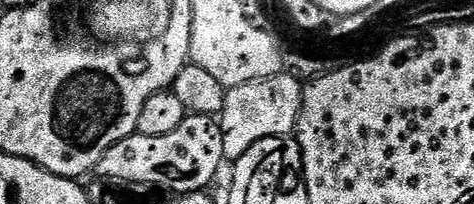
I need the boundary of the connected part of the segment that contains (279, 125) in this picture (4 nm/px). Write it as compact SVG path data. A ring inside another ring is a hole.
M281 72L266 80L227 90L224 107L218 117L224 136L226 161L238 161L260 139L291 136L297 128L303 88L299 78Z

